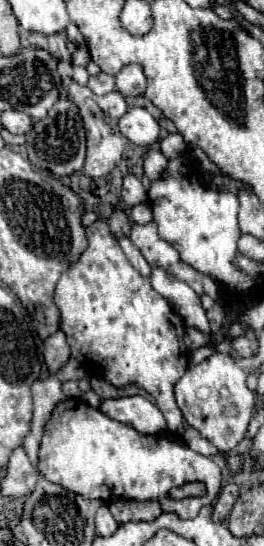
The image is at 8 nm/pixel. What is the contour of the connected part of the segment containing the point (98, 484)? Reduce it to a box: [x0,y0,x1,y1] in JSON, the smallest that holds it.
[37,398,221,518]

